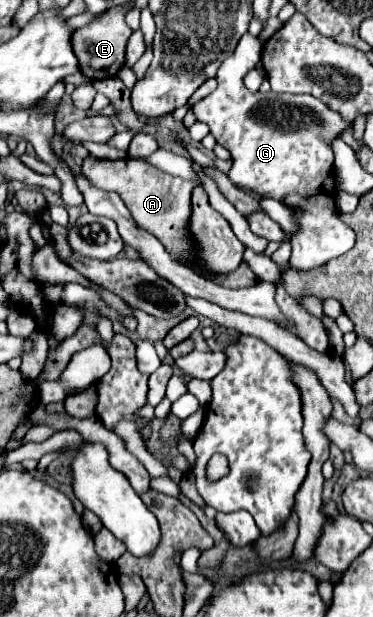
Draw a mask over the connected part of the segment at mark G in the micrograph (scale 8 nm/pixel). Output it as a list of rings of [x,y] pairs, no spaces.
[[[244,33],[236,51],[220,65],[216,73],[218,87],[192,105],[192,113],[196,121],[206,123],[210,127],[210,133],[214,135],[216,143],[226,147],[232,155],[232,169],[228,173],[230,181],[238,185],[240,189],[250,189],[252,193],[260,197],[272,197],[280,203],[284,203],[296,221],[296,233],[290,237],[292,255],[290,265],[292,269],[312,269],[318,265],[324,265],[326,261],[346,253],[354,247],[354,231],[340,219],[340,211],[336,205],[336,177],[334,177],[334,151],[332,141],[340,137],[346,129],[352,127],[346,119],[342,119],[340,113],[328,109],[328,105],[320,103],[320,99],[310,95],[294,95],[294,93],[250,93],[244,87],[244,75],[254,69],[256,61],[260,61],[262,43],[252,33]]]

